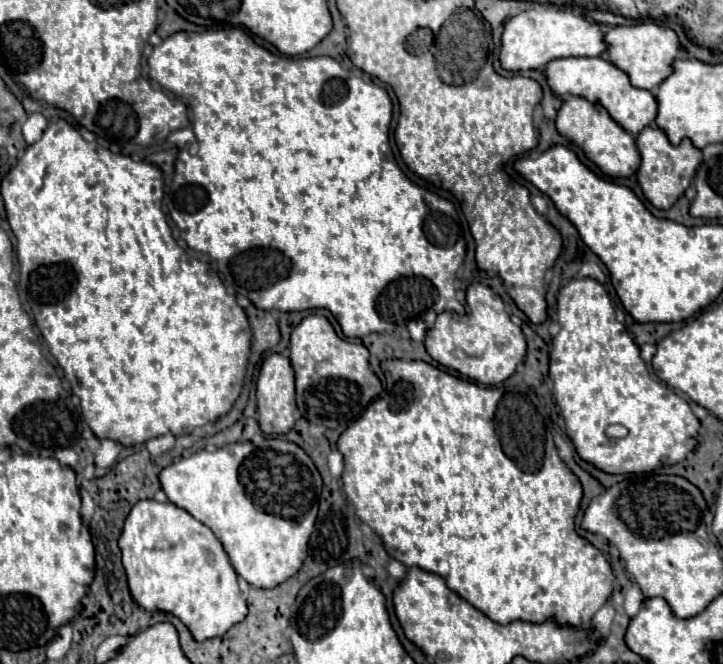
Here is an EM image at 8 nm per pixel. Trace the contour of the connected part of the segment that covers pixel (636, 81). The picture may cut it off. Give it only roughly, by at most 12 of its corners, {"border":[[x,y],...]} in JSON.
{"border":[[653,23],[611,27],[609,61],[635,87],[657,91],[681,51]]}

